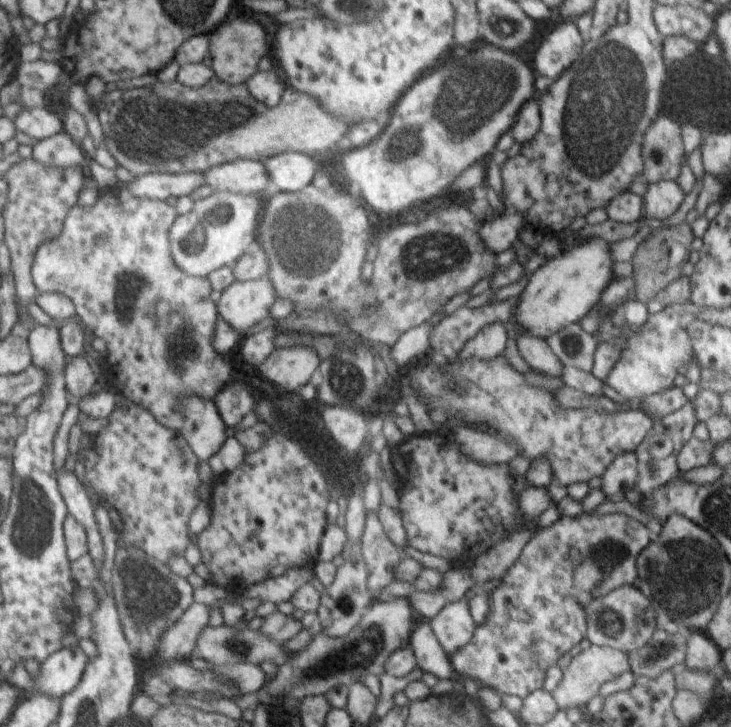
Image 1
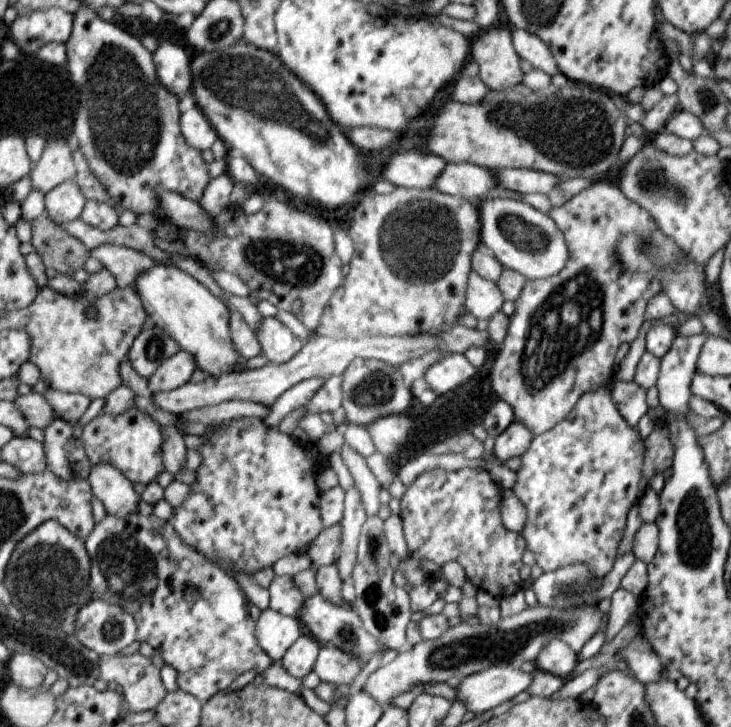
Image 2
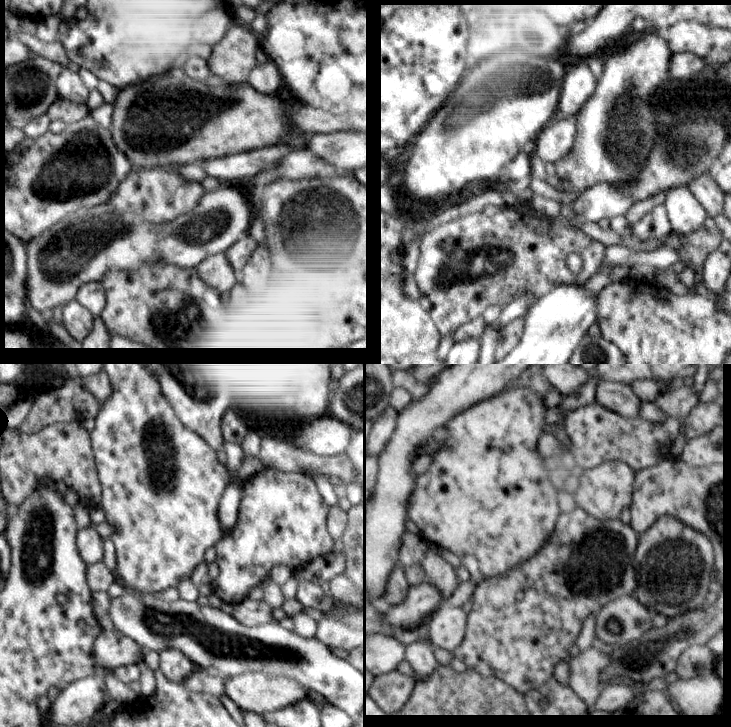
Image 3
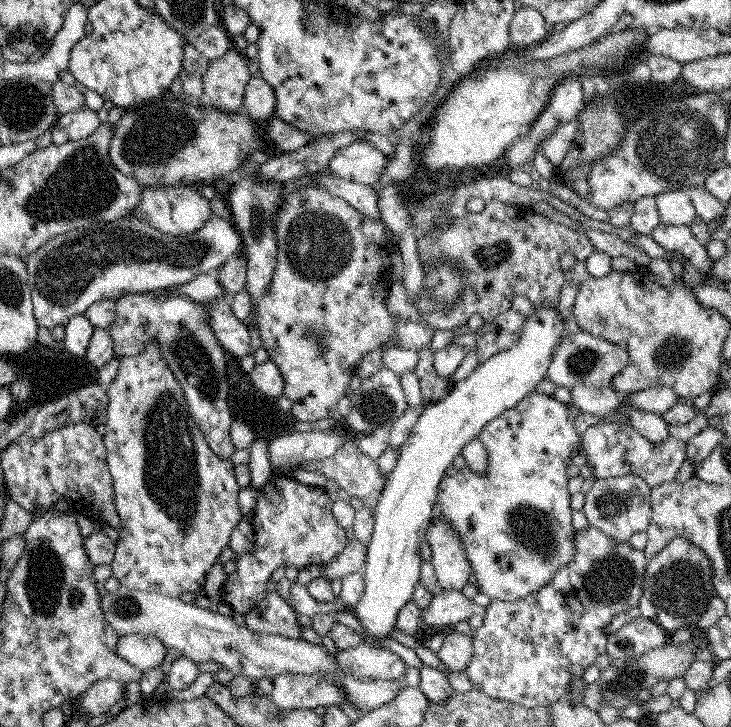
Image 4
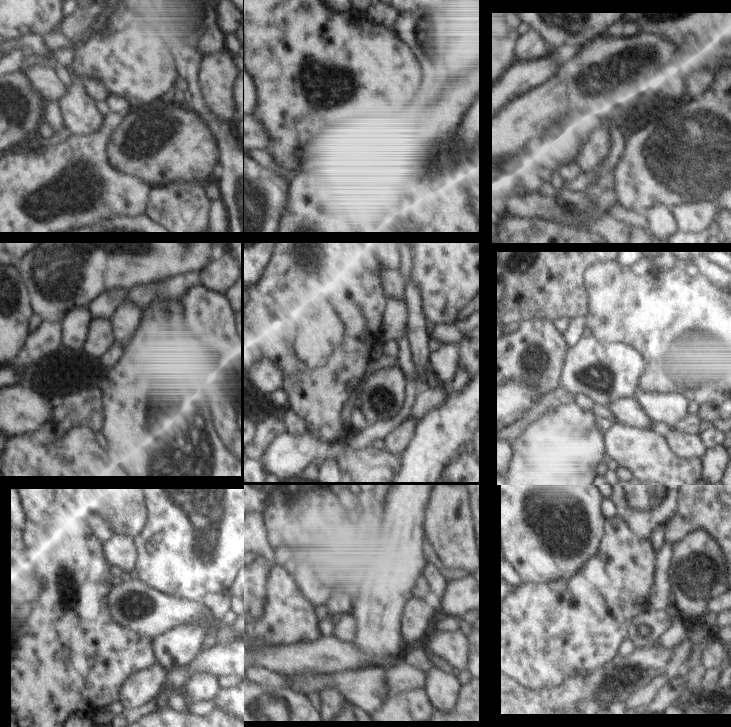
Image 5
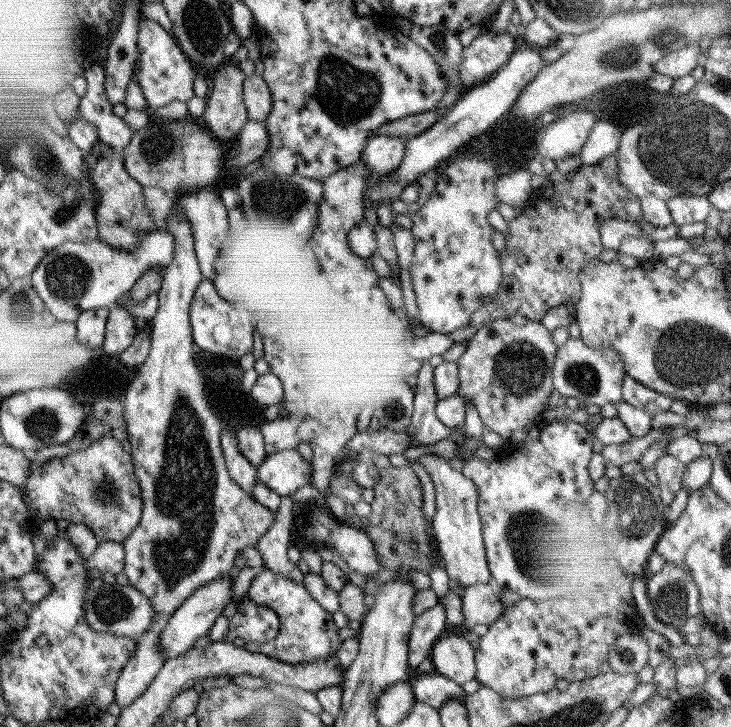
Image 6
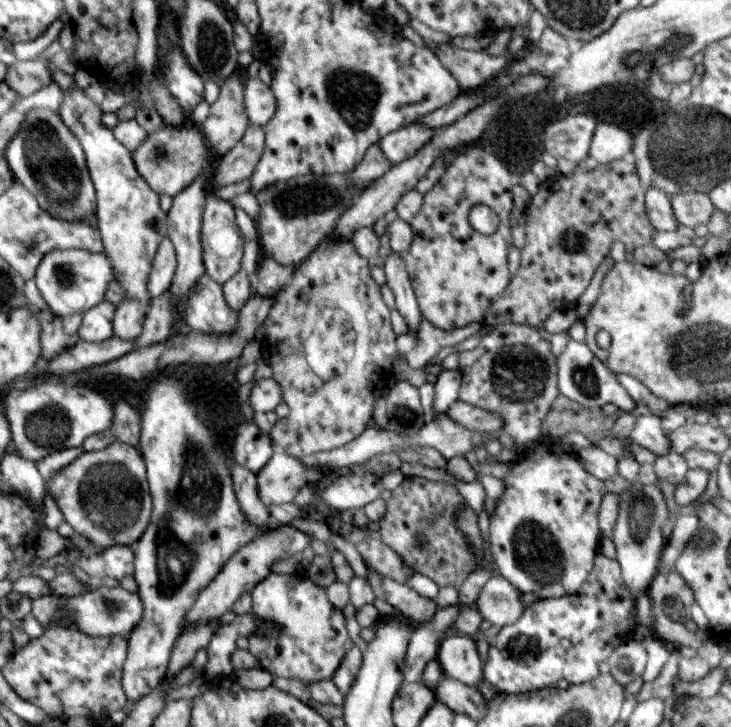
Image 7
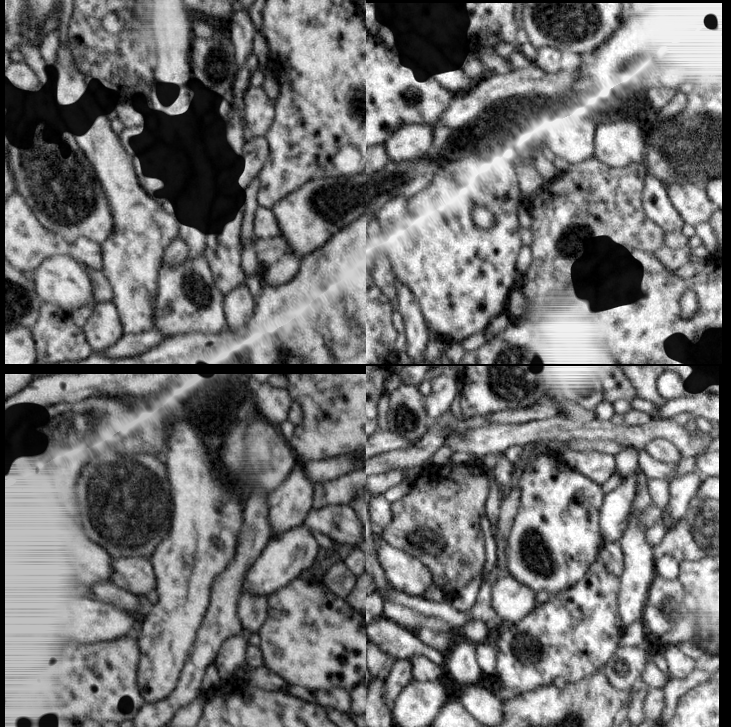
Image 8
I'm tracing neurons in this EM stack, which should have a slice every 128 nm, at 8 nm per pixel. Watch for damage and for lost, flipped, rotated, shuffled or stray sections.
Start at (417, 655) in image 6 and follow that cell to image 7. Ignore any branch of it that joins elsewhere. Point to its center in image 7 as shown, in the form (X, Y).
(424, 644)

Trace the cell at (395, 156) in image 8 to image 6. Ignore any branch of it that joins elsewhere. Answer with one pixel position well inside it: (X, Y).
(383, 156)

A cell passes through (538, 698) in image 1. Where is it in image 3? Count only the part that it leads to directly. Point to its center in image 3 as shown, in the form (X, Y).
(553, 703)

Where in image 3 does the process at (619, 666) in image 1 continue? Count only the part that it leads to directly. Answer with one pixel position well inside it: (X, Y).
(585, 671)

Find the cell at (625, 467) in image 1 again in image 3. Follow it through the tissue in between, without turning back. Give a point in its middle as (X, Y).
(602, 493)

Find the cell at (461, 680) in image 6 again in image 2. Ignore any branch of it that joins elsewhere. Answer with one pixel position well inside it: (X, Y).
(275, 633)

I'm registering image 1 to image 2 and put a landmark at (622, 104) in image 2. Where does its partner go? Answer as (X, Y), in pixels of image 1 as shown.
(108, 104)

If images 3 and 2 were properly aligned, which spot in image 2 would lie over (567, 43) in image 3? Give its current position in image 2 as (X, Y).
(178, 38)

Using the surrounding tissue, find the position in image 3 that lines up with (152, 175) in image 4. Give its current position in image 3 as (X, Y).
(156, 159)

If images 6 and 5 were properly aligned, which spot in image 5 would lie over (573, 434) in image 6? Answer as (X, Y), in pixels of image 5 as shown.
(589, 438)

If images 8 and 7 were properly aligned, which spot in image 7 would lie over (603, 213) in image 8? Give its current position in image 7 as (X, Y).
(605, 215)

